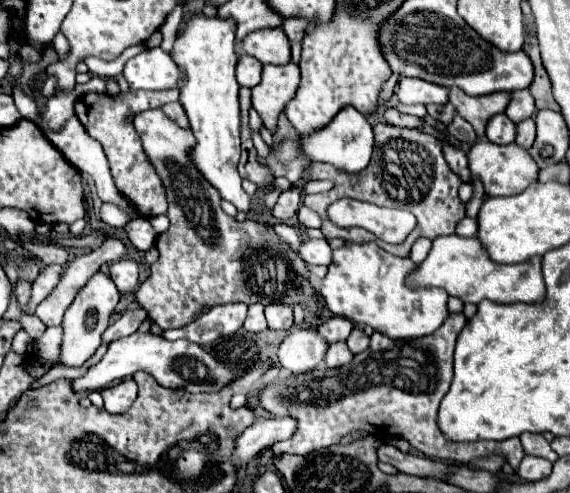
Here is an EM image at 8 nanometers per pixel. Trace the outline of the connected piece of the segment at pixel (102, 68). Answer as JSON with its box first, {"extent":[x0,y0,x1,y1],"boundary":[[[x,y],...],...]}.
{"extent":[85,43,147,78],"boundary":[[[144,43],[127,48],[116,60],[106,62],[96,57],[88,57],[85,64],[88,66],[89,72],[101,76],[103,78],[115,77],[123,71],[126,62],[145,50],[147,47]]]}

